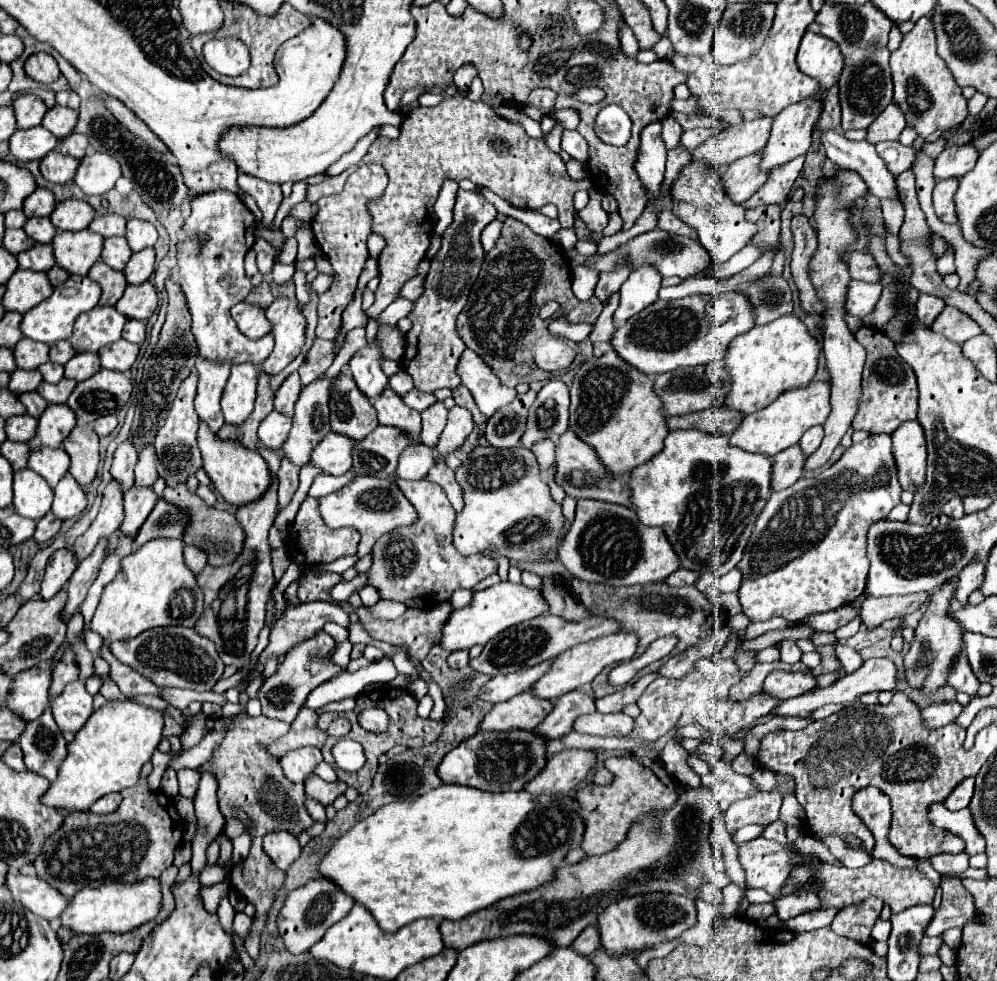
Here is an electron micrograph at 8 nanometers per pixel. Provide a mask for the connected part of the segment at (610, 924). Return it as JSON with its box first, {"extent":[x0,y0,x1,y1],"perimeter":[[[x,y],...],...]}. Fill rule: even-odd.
{"extent":[597,892,697,954],"perimeter":[[[651,892],[637,894],[629,898],[621,898],[609,904],[603,914],[597,916],[597,930],[601,936],[601,944],[609,950],[609,954],[623,954],[629,950],[631,954],[641,952],[645,946],[657,946],[661,942],[669,942],[693,928],[697,918],[697,908],[691,898],[673,892]],[[673,926],[673,928],[671,928]]]}

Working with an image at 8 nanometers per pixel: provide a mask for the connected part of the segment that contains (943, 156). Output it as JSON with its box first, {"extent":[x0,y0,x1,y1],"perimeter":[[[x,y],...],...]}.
{"extent":[933,144,979,180],"perimeter":[[[973,144],[947,148],[935,158],[933,176],[935,176],[935,180],[949,180],[949,178],[959,180],[969,170],[973,170],[977,158],[979,158],[979,150]]]}

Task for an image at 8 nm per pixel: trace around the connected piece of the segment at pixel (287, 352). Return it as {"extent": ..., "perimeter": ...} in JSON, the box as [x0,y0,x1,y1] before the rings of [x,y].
{"extent":[261,298,305,376],"perimeter":[[[277,298],[265,310],[265,316],[271,324],[275,348],[261,364],[261,372],[275,376],[301,352],[305,344],[305,316],[299,302],[289,298]]]}

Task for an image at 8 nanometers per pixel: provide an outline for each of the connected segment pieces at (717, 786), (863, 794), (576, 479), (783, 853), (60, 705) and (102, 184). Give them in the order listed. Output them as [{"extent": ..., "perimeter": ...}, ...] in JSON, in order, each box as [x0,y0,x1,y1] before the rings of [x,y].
[{"extent":[701,755,756,811],"perimeter":[[[701,755],[701,759],[706,761],[712,770],[706,778],[701,778],[701,784],[712,790],[723,811],[744,796],[755,794],[756,787],[750,776],[735,773],[722,759],[714,760],[706,755]]]},{"extent":[851,786,897,858],"perimeter":[[[867,786],[853,794],[851,800],[853,812],[865,822],[869,832],[875,836],[875,858],[897,858],[897,850],[887,840],[889,828],[891,828],[891,804],[889,796],[881,790]]]},{"extent":[555,430,629,506],"perimeter":[[[571,430],[559,436],[555,444],[555,482],[565,490],[567,496],[575,500],[591,498],[591,500],[629,506],[629,474],[621,478],[609,478],[609,474],[601,470],[601,462],[597,462],[593,450],[589,450],[589,446],[585,446]]]},{"extent":[739,836,791,894],"perimeter":[[[763,836],[739,846],[739,864],[745,870],[747,888],[763,888],[769,894],[779,894],[789,878],[791,850]]]},{"extent":[51,680,93,732],"perimeter":[[[77,680],[51,700],[51,712],[61,730],[77,732],[93,714],[93,696],[85,690],[85,682]]]},{"extent":[75,152,121,196],"perimeter":[[[95,152],[81,160],[81,166],[75,174],[75,182],[85,194],[91,196],[109,192],[119,176],[121,176],[119,162],[115,162],[109,154]]]}]

